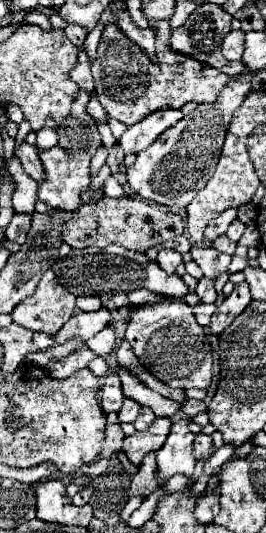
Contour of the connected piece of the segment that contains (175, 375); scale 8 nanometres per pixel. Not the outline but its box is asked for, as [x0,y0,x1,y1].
[125,298,211,388]

